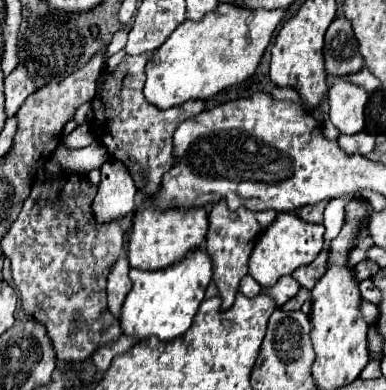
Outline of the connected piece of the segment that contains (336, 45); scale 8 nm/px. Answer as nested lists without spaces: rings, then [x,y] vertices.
[[[338,17],[326,31],[324,59],[328,75],[350,75],[358,73],[364,67],[364,57],[358,51],[358,41],[352,33],[348,19]]]

